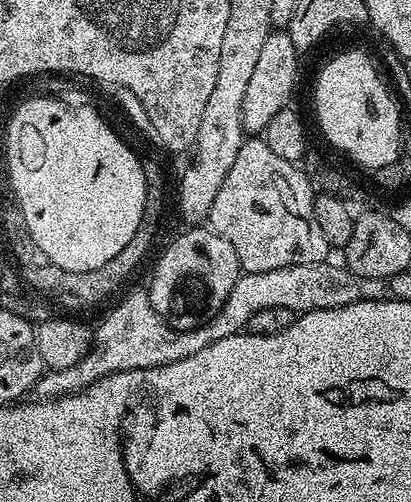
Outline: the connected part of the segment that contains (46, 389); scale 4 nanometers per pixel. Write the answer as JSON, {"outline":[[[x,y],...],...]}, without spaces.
{"outline":[[[330,263],[293,264],[280,270],[239,275],[236,286],[232,286],[232,294],[228,294],[222,309],[208,323],[199,328],[182,331],[164,323],[160,314],[154,312],[149,295],[140,290],[137,296],[126,297],[122,307],[102,325],[94,352],[76,362],[74,366],[68,366],[64,370],[47,371],[36,385],[37,395],[42,398],[67,396],[69,392],[79,392],[81,388],[94,384],[108,374],[176,362],[180,358],[186,358],[188,354],[196,354],[196,350],[204,350],[213,340],[239,335],[249,325],[252,314],[268,306],[284,306],[284,310],[301,314],[312,310],[348,306],[363,299],[363,285],[359,277],[345,266],[337,268]]]}

